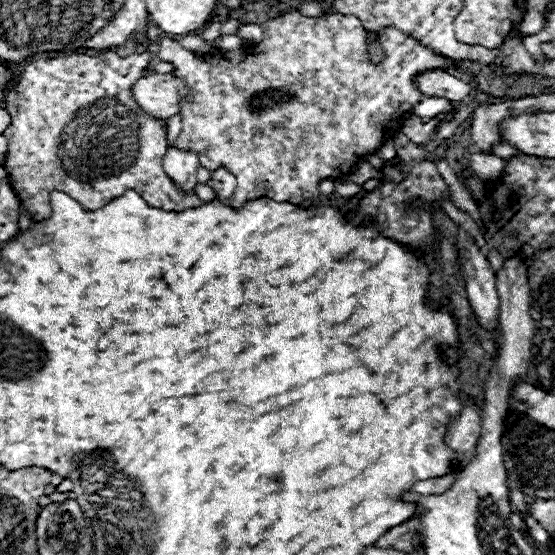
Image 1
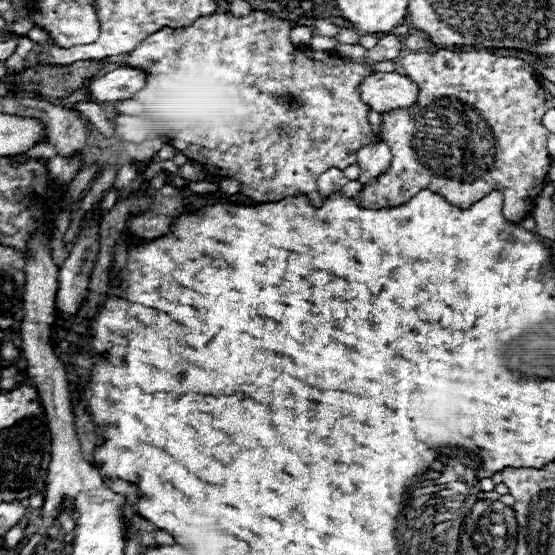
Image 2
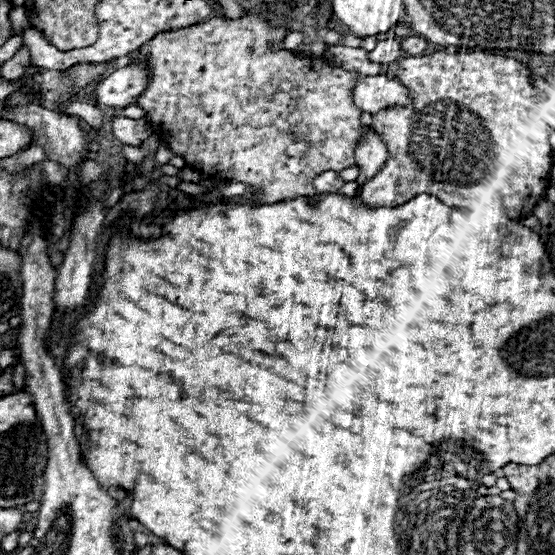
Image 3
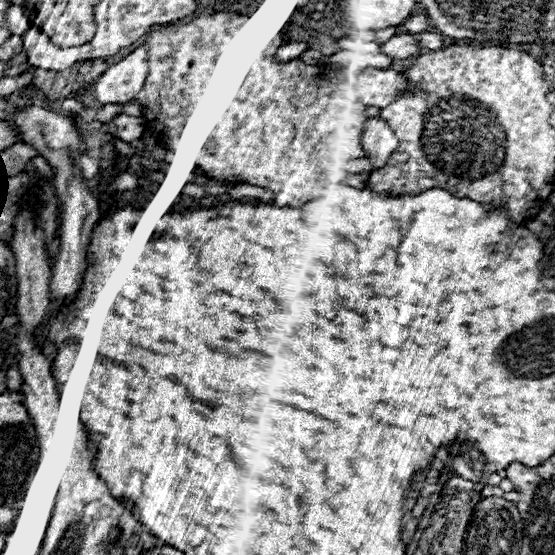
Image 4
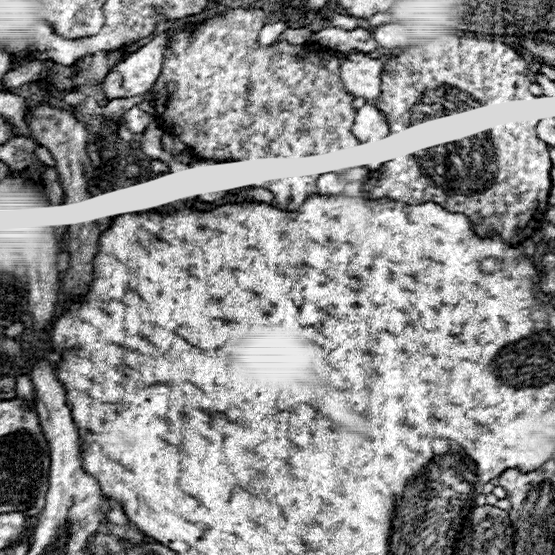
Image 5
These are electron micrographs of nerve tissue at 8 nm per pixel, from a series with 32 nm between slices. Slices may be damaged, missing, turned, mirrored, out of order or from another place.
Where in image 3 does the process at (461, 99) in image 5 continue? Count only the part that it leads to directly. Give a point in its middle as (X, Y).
(469, 136)

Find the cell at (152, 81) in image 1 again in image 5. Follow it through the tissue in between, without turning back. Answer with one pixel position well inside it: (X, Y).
(360, 74)

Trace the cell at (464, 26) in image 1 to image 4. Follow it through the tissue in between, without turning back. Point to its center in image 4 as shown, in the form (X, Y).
(69, 18)

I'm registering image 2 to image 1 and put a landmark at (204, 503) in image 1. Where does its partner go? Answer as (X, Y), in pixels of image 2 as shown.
(350, 503)

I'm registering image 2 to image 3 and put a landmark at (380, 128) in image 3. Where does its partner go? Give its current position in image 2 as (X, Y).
(383, 124)

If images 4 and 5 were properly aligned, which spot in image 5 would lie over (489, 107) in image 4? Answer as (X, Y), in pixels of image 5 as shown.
(475, 98)

